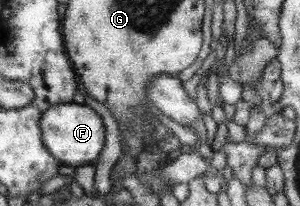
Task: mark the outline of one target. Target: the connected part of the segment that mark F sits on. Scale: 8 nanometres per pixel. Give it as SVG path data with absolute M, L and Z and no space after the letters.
M76 102L55 104L42 113L42 142L50 150L53 158L63 165L79 168L81 165L93 164L93 159L101 155L105 143L105 128L102 116L85 104Z

